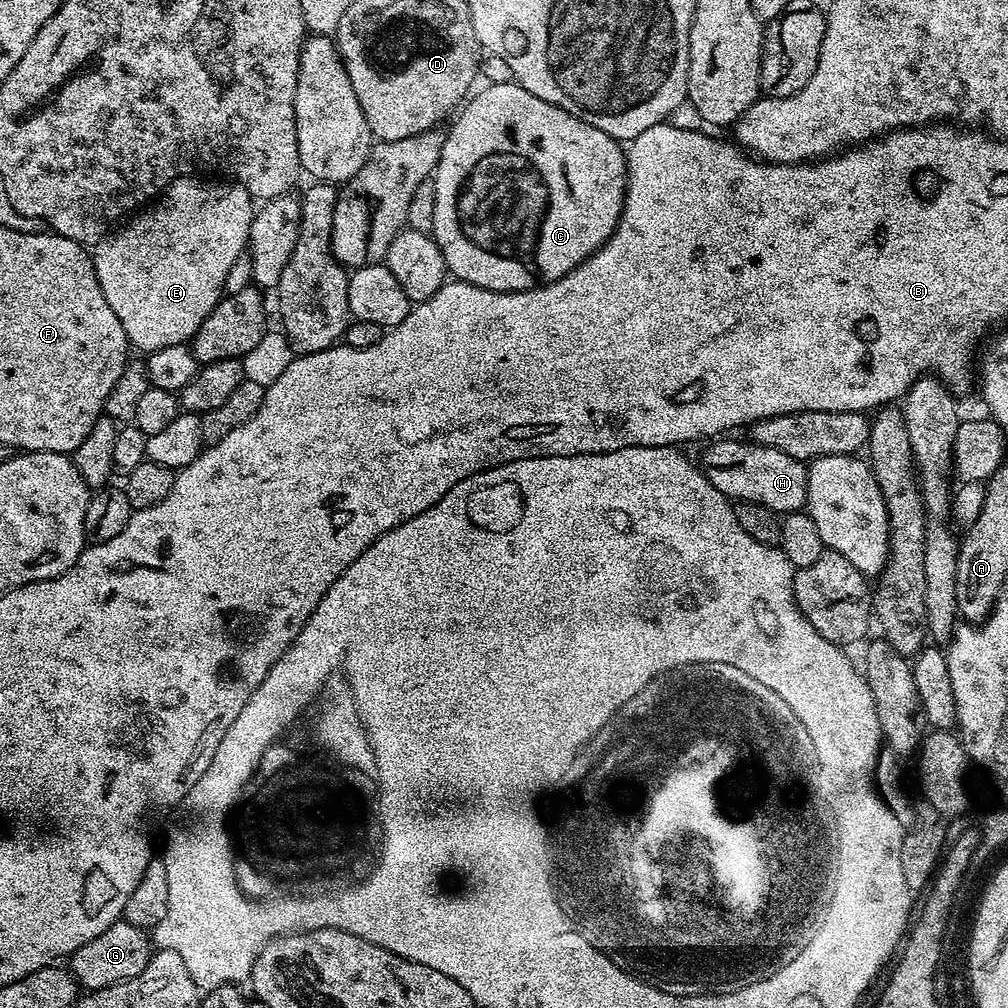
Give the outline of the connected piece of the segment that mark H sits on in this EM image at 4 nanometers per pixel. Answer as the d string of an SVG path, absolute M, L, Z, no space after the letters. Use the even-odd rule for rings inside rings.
M716 438L707 445L704 457L698 460L704 477L716 487L723 496L733 502L745 500L766 505L777 514L799 512L807 505L806 486L808 485L808 464L798 458L790 458L790 454L782 454L782 450L774 450L770 446L762 446L751 439L728 440L732 438Z

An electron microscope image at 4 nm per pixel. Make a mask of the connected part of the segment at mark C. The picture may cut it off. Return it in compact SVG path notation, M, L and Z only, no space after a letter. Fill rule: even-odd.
M489 83L480 93L478 92L463 105L462 111L451 121L452 129L447 129L444 138L442 154L434 173L436 197L431 235L436 237L436 244L442 250L449 273L455 279L465 280L468 284L482 286L495 292L521 292L560 280L566 274L570 274L570 270L578 267L587 256L596 253L610 238L616 223L620 221L624 209L624 187L628 185L625 149L621 141L610 138L610 134L602 134L598 126L590 126L590 122L582 122L582 118L574 118L574 114L550 102L542 102L542 98L534 98L534 94L527 92L518 83Z

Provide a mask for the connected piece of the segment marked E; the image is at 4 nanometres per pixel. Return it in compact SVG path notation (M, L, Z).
M199 175L179 176L174 183L169 184L160 193L155 202L149 203L143 210L137 211L127 221L129 224L125 228L117 227L115 230L109 231L108 235L103 236L91 249L90 255L98 278L98 286L102 286L102 294L106 294L106 302L110 302L110 310L114 310L114 314L118 314L118 322L122 322L122 330L126 330L129 345L133 349L141 348L141 353L147 354L154 350L162 350L162 346L188 344L202 326L202 322L206 322L206 318L214 310L216 303L225 295L226 273L229 272L230 266L234 266L234 262L238 262L238 258L248 247L248 235L254 215L254 197L241 184L235 182L211 184L208 180L211 179L201 178Z

